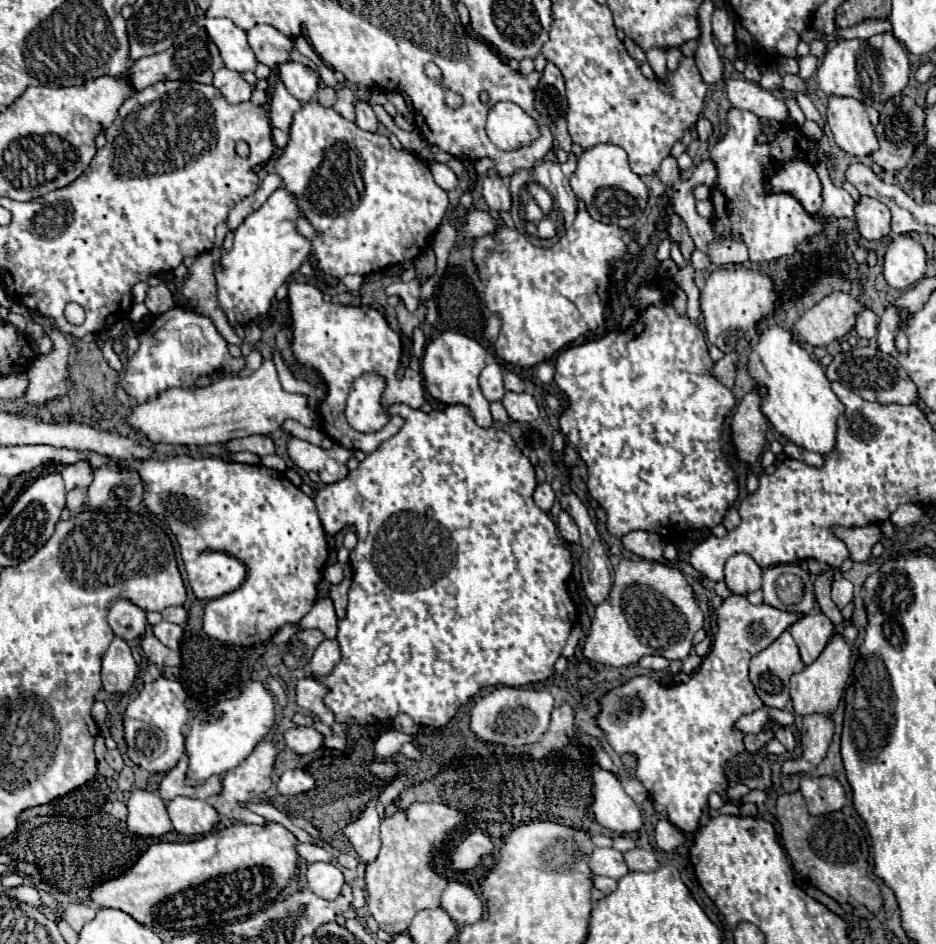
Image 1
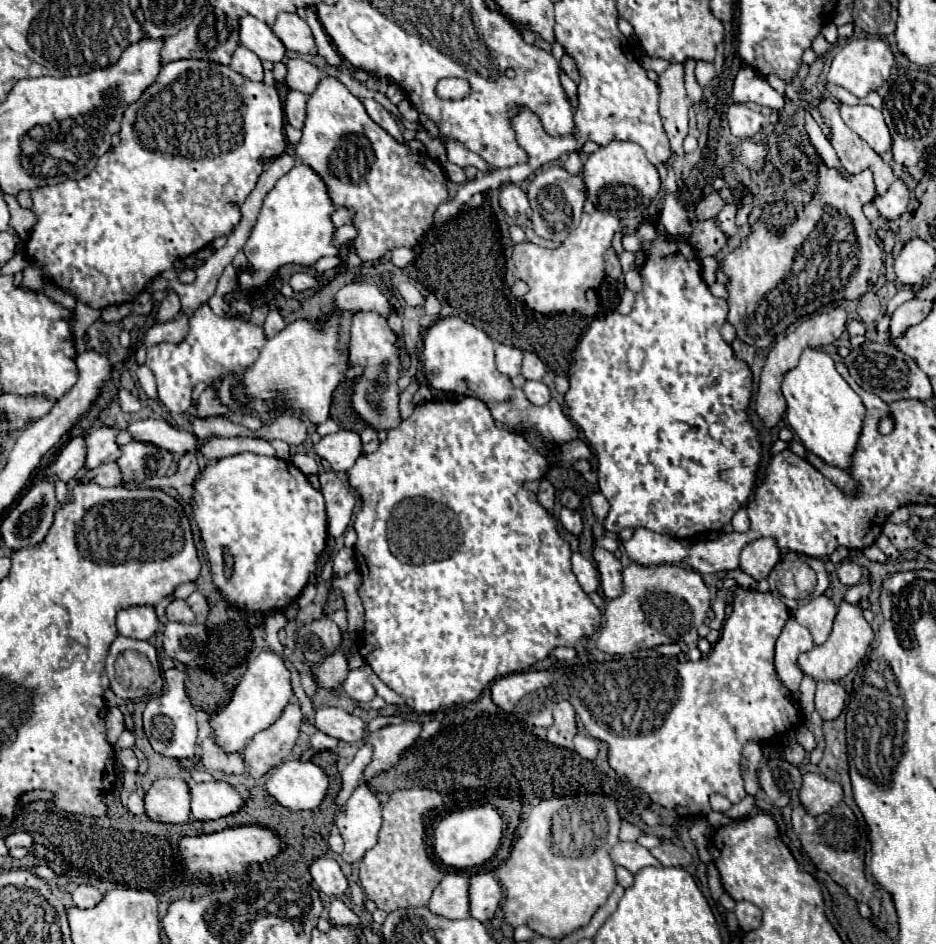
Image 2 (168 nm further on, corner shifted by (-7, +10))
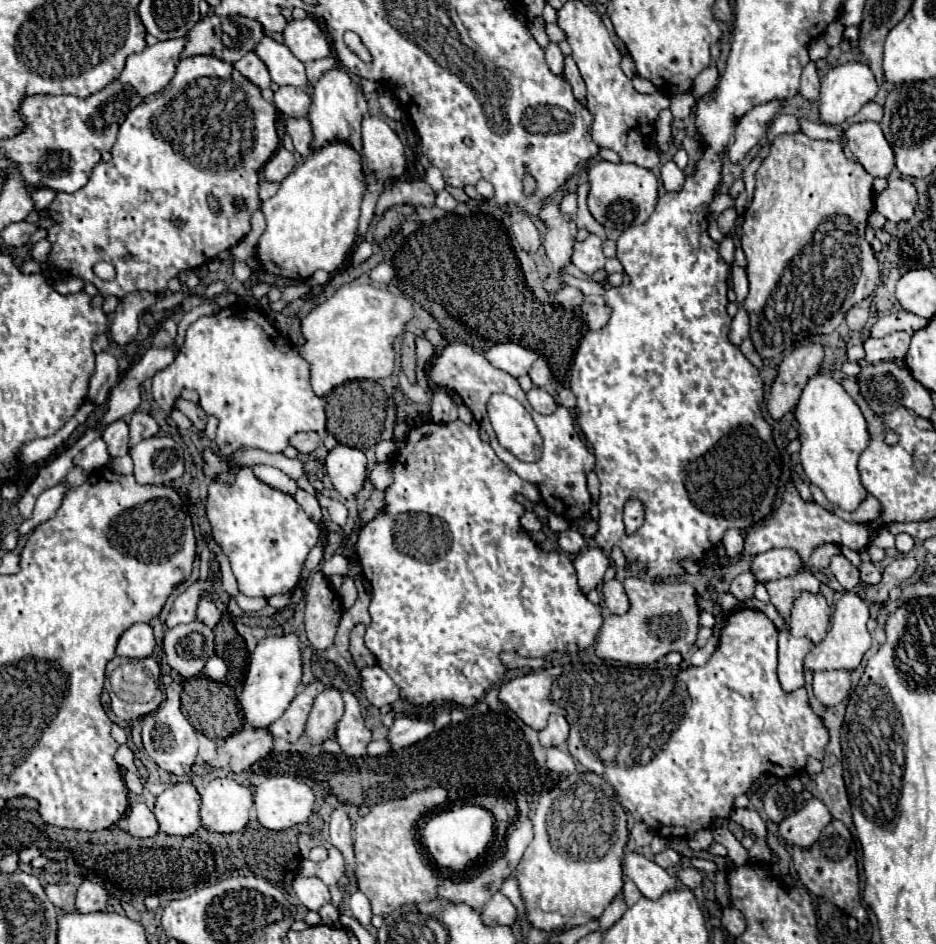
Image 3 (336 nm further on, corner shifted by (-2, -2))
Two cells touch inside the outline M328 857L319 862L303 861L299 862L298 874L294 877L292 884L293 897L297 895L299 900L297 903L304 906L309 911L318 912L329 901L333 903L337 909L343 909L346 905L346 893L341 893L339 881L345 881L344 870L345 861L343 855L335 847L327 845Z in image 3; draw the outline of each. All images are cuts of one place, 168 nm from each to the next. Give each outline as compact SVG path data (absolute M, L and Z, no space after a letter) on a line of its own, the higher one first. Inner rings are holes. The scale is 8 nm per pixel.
M327 845L328 857L319 862L299 862L298 874L306 877L317 877L327 885L331 900L337 909L343 909L346 905L346 893L341 893L339 881L345 881L345 861L343 855L335 847Z
M297 874L292 884L293 897L297 895L297 903L304 906L309 911L318 912L324 905L331 900L330 892L317 877L306 877Z

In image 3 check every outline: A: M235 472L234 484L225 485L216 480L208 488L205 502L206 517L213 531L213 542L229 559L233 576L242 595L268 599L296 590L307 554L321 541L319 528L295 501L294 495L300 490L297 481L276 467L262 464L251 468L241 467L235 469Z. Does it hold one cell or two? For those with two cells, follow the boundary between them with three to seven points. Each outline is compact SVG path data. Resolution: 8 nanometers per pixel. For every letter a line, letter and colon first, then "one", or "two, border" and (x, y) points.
A: two, border (250, 468), (265, 483), (293, 496)

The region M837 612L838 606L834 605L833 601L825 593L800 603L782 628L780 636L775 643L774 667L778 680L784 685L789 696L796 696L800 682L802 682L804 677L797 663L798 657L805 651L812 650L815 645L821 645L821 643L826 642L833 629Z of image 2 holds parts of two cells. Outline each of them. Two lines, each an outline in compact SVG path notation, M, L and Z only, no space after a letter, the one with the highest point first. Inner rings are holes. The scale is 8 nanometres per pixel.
M825 593L800 603L792 615L800 625L810 631L815 646L826 642L830 636L837 612L838 606Z
M791 615L775 643L774 667L789 696L796 696L804 674L798 666L800 654L815 647L812 634Z

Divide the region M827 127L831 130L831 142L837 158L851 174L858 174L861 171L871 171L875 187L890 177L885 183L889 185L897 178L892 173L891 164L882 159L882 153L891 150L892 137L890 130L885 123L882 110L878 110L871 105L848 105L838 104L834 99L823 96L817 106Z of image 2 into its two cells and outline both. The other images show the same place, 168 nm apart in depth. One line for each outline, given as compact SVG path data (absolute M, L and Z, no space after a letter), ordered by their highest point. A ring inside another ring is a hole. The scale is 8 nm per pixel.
M823 96L817 108L831 130L832 147L846 170L851 174L871 171L875 187L880 186L886 177L890 177L886 185L893 183L897 177L892 173L891 164L844 124L837 101Z
M839 104L840 118L860 139L868 143L876 153L891 150L892 137L885 123L882 110L871 105Z

